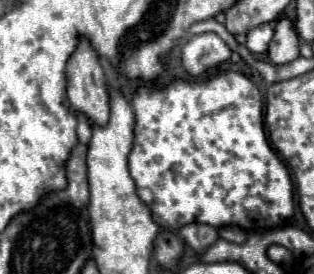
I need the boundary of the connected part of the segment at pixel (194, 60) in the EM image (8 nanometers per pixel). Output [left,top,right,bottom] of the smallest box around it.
[182,33,232,77]

